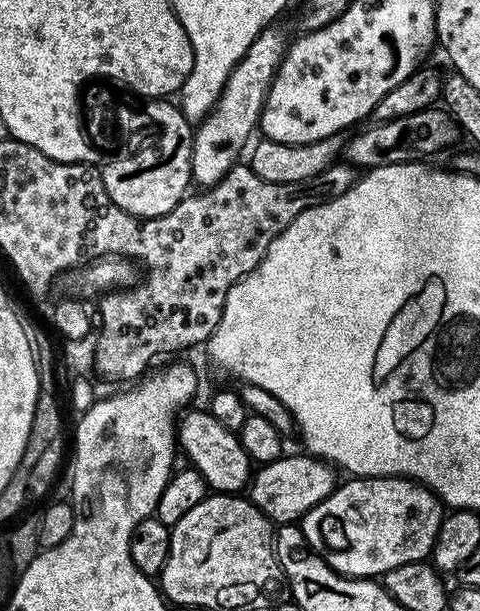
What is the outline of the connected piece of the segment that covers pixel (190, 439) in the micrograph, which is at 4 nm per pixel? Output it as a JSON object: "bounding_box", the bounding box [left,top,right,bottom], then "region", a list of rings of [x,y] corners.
{"bounding_box":[176,408,252,494],"region":[[[190,408],[181,415],[176,426],[176,442],[186,453],[191,467],[204,476],[207,487],[219,494],[238,494],[247,489],[252,477],[252,463],[244,444],[240,444],[237,433],[222,427],[205,409]]]}

